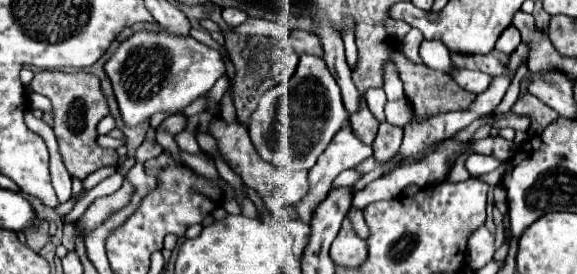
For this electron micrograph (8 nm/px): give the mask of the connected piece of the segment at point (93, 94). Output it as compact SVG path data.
M45 70L35 74L31 80L31 90L37 94L43 94L53 104L53 132L57 136L59 154L63 158L63 164L71 178L85 180L91 172L103 168L103 166L117 166L119 156L115 150L101 148L97 144L97 124L101 118L109 114L107 98L101 90L101 80L95 74L87 72L57 72L57 70Z

